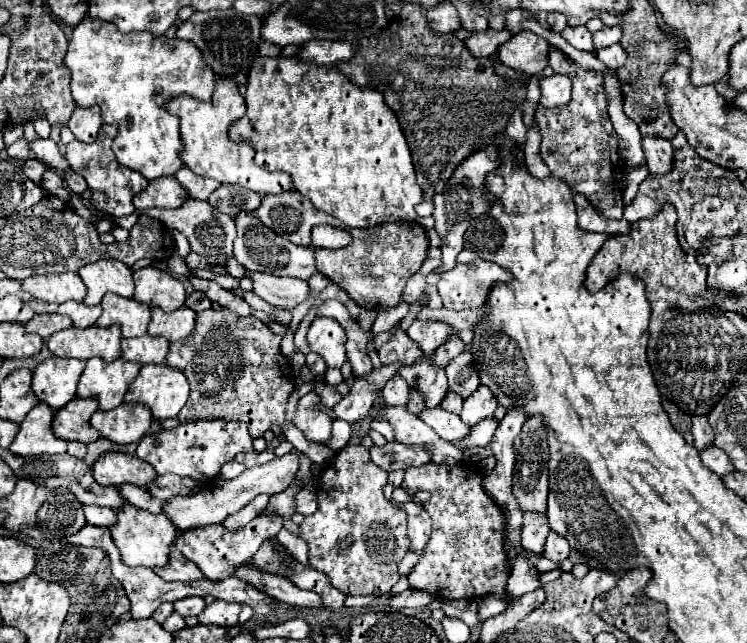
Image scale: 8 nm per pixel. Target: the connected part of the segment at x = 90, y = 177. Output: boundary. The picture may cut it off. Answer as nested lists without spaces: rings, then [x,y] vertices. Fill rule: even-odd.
[[[103,124],[103,128],[99,130],[99,136],[93,144],[85,144],[85,142],[79,142],[79,140],[73,140],[69,146],[67,146],[67,162],[71,166],[73,172],[81,174],[87,184],[89,184],[89,190],[91,190],[91,206],[101,212],[101,214],[109,214],[109,216],[129,216],[133,214],[135,206],[133,206],[133,196],[137,192],[141,192],[143,188],[147,188],[147,178],[141,176],[139,172],[119,164],[111,152],[111,142],[115,140],[117,136],[117,128],[115,124]]]

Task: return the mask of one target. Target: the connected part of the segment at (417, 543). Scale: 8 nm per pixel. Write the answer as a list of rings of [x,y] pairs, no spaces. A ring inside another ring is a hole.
[[[407,502],[407,504],[399,504],[399,506],[407,512],[407,532],[409,532],[409,540],[411,540],[409,550],[413,550],[421,556],[423,548],[431,536],[431,518],[415,502]]]

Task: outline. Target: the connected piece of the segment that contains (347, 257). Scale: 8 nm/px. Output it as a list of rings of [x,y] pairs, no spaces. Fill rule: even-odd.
[[[395,222],[395,224],[377,224],[375,228],[345,228],[353,236],[353,242],[341,250],[315,248],[317,272],[335,282],[345,290],[359,306],[367,310],[387,310],[401,302],[403,288],[407,280],[421,268],[427,258],[427,232],[419,222]],[[387,270],[387,274],[379,272]]]

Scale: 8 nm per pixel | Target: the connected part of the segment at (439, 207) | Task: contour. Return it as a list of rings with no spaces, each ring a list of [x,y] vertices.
[[[493,144],[487,148],[481,148],[477,152],[473,152],[471,156],[467,156],[453,172],[453,176],[447,180],[445,188],[433,196],[435,202],[435,210],[433,210],[433,218],[435,218],[435,230],[441,236],[441,252],[443,252],[443,266],[437,272],[445,272],[451,270],[457,262],[457,254],[463,250],[463,234],[465,230],[471,226],[471,222],[489,212],[491,210],[491,194],[485,194],[483,184],[489,172],[493,172],[495,168],[499,168],[499,148],[495,148]]]

